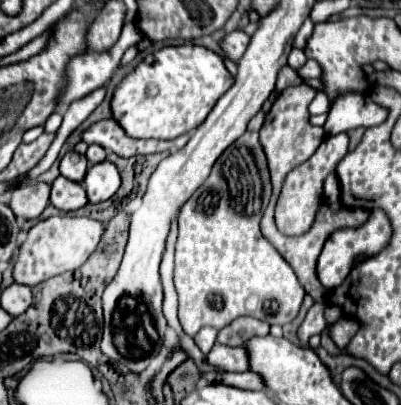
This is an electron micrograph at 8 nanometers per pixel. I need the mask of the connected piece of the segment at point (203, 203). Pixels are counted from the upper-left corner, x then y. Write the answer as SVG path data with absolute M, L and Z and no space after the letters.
M246 131L218 157L208 181L184 203L178 217L174 285L178 291L178 319L186 335L194 337L202 327L222 329L242 315L264 319L270 325L286 325L298 315L306 293L288 261L260 233L260 219L270 201L270 193L266 153L258 141L258 133Z

